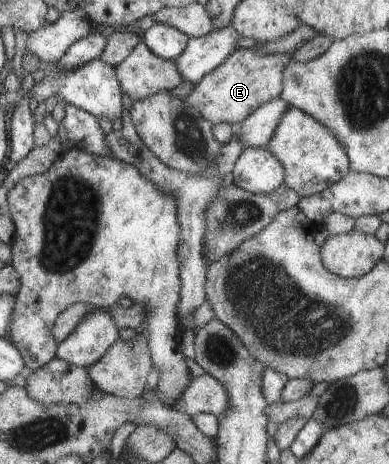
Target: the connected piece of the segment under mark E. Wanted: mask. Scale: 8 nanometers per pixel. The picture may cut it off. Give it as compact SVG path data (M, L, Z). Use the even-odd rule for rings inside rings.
M239 48L221 65L203 76L193 91L183 99L197 108L213 125L219 122L240 124L264 103L278 98L284 90L284 70L294 61L292 54L262 54L253 48Z

